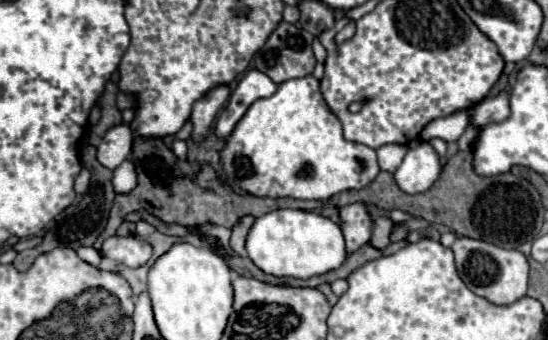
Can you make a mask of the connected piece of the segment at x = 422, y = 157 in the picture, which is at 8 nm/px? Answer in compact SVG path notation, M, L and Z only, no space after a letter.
M421 141L415 147L409 147L403 163L395 171L395 181L405 193L423 193L427 191L441 173L441 159L437 151L427 143Z

